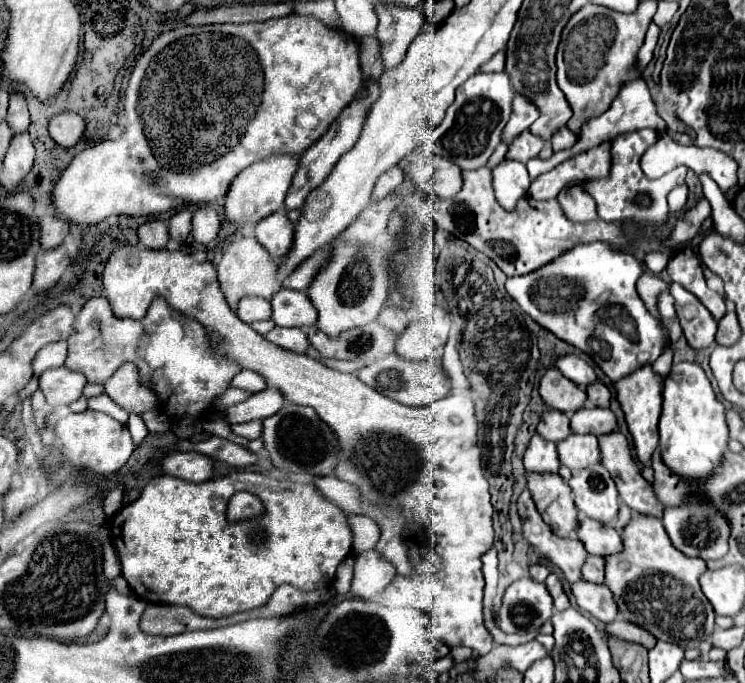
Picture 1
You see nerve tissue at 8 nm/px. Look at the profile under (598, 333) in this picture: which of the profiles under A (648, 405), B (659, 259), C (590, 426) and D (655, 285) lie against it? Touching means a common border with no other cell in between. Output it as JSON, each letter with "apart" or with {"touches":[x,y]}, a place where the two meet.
{"A":{"touches":[633,371]},"B":{"touches":[643,264]},"C":"apart","D":{"touches":[644,302]}}

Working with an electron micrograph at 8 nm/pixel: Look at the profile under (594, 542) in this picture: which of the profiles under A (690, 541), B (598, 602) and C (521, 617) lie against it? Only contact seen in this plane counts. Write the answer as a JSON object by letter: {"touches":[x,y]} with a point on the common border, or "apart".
{"A":"apart","B":"apart","C":"apart"}

